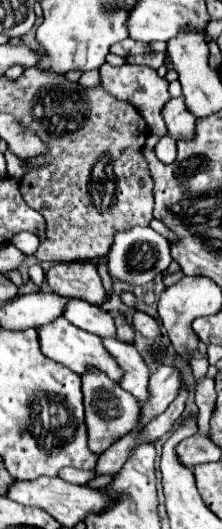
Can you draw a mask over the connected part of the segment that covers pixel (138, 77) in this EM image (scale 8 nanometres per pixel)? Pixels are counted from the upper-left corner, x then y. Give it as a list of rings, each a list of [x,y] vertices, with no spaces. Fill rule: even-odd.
[[[103,64],[101,66],[101,84],[103,88],[117,96],[119,100],[125,100],[125,102],[131,102],[135,104],[139,110],[141,110],[141,116],[145,118],[149,130],[157,136],[165,136],[165,122],[161,118],[161,106],[169,100],[169,92],[167,92],[167,80],[159,78],[155,70],[151,70],[149,66],[109,66],[109,64]]]

